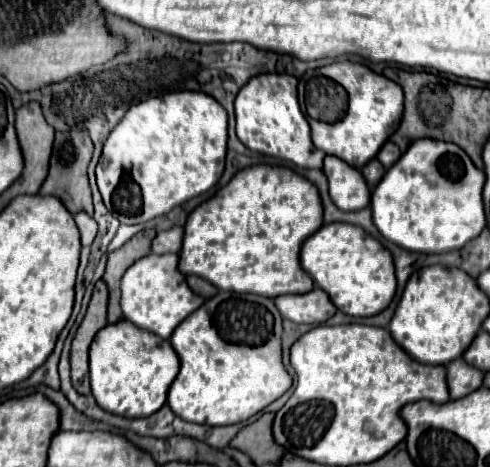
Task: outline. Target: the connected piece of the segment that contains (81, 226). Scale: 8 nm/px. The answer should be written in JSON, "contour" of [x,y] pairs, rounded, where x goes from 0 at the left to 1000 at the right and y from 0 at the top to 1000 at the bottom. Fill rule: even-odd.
{"contour":[[[163,454],[163,458],[155,458],[151,463],[151,471],[155,471],[155,484],[159,484],[159,493],[163,493],[163,514],[167,514],[167,527],[184,527],[188,522],[188,514],[192,514],[192,505],[196,505],[196,475],[192,475],[192,467],[184,467],[180,458],[171,458],[171,454]]]}

